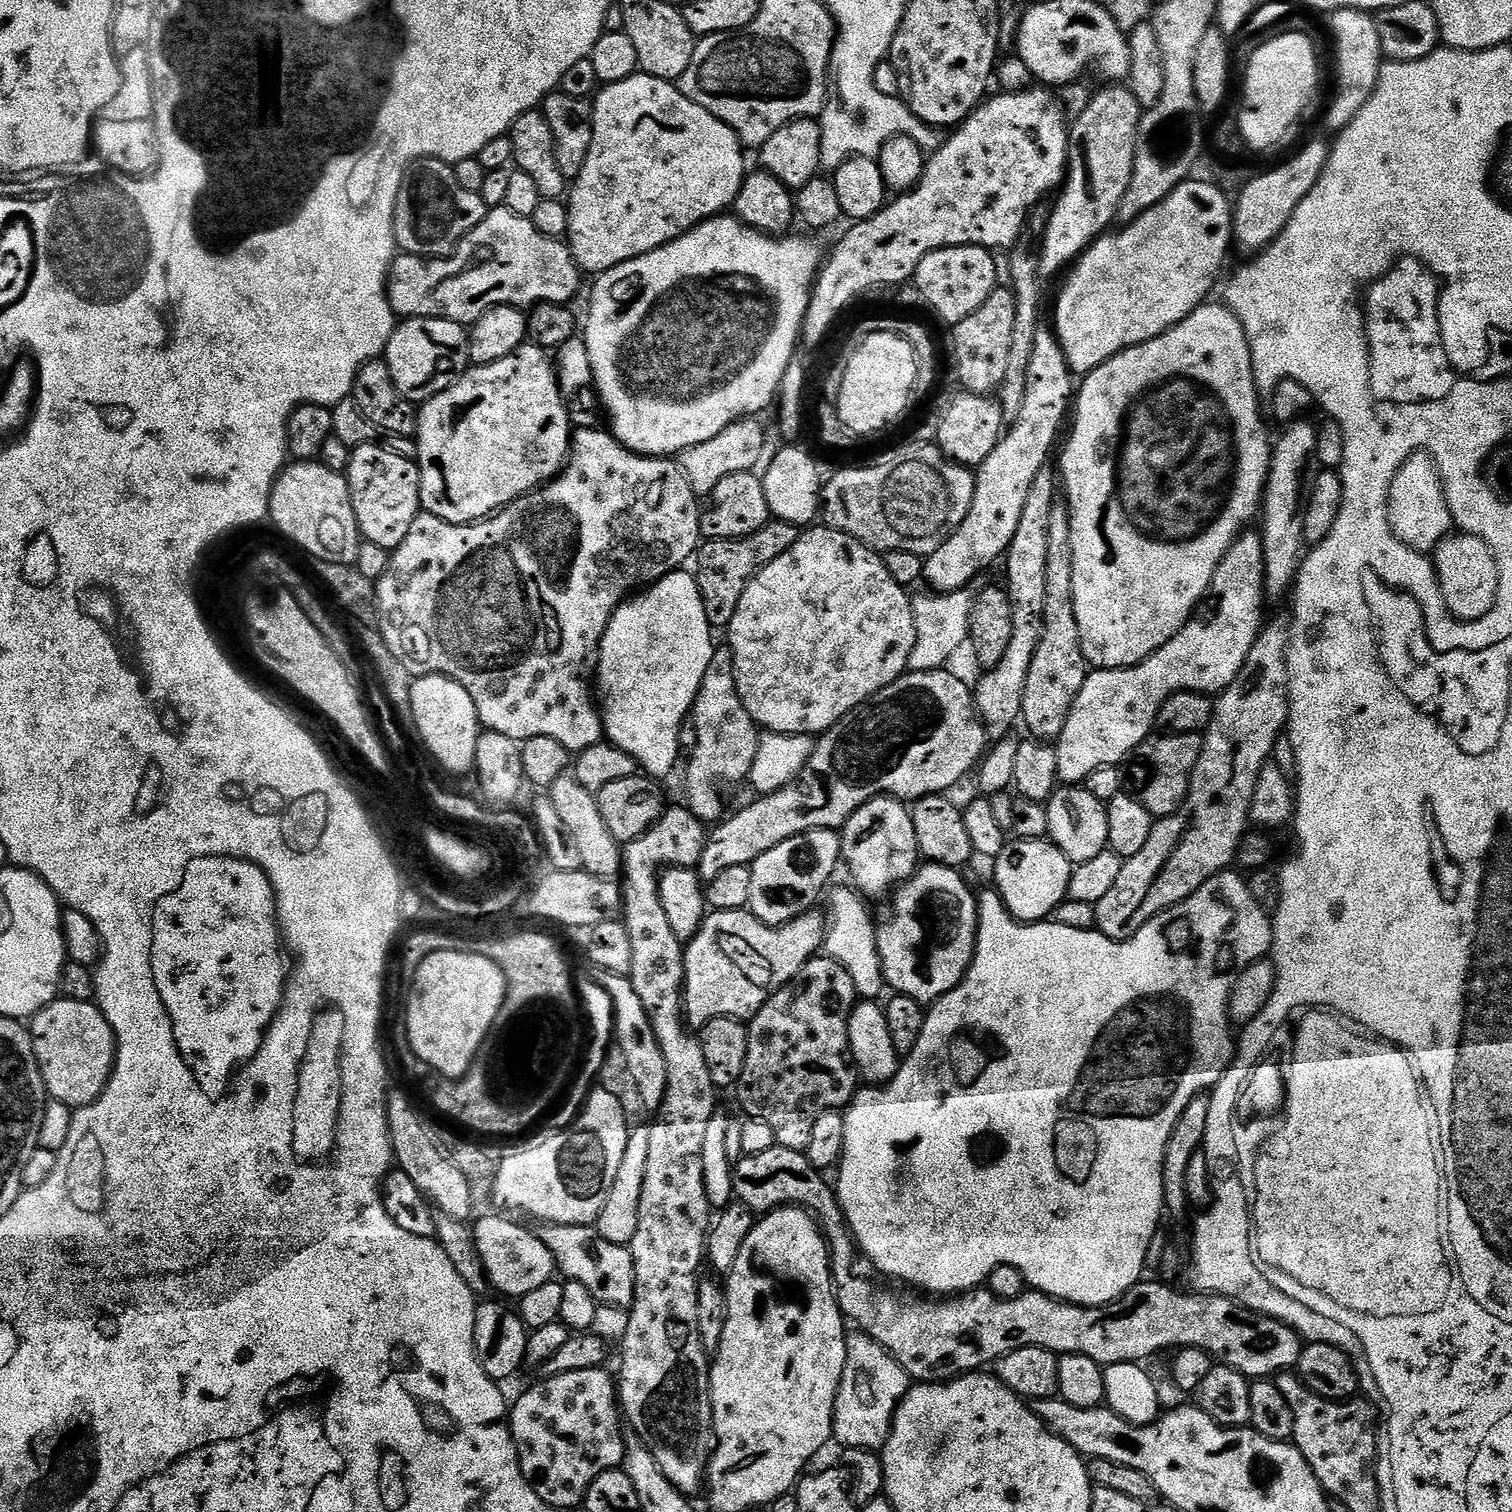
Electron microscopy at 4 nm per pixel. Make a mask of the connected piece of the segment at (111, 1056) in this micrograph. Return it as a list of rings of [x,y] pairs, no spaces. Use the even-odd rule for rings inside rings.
[[[57,998],[30,1020],[34,1054],[51,1099],[73,1110],[95,1104],[116,1064],[116,1035],[95,1003]]]

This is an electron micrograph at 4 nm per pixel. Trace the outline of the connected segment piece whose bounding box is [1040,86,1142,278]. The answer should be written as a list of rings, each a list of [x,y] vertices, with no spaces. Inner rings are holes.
[[[1104,86],[1092,97],[1090,106],[1082,118],[1071,125],[1068,138],[1068,170],[1064,183],[1055,197],[1056,205],[1052,208],[1044,224],[1044,234],[1040,245],[1041,277],[1059,277],[1069,266],[1079,260],[1082,253],[1102,235],[1113,227],[1120,210],[1120,199],[1130,186],[1134,170],[1134,150],[1136,149],[1136,131],[1142,115],[1140,103],[1127,86]]]

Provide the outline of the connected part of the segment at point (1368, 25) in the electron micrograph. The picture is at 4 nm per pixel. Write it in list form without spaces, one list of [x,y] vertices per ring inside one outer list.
[[[1339,8],[1331,13],[1330,20],[1332,36],[1336,39],[1336,97],[1328,108],[1328,124],[1333,128],[1333,133],[1339,134],[1374,94],[1384,51],[1373,13],[1357,8]]]

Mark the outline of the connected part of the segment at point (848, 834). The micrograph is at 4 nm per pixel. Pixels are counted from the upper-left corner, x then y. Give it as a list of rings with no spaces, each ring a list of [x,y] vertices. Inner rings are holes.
[[[875,796],[847,820],[840,833],[840,854],[852,880],[868,896],[887,897],[916,872],[922,857],[909,805],[895,796]]]

